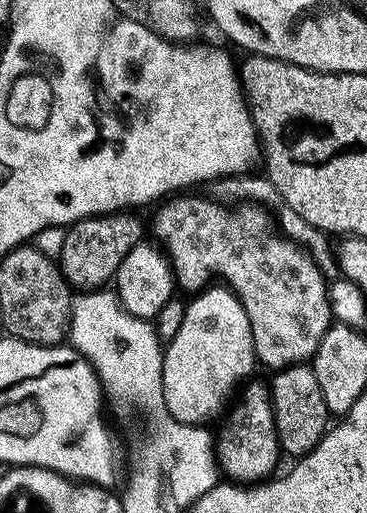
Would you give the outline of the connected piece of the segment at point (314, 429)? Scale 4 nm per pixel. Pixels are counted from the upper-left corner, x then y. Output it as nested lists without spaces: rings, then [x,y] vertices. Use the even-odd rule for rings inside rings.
[[[294,363],[275,370],[273,375],[274,380],[269,380],[268,386],[279,448],[293,457],[307,455],[326,436],[332,423],[328,405],[324,405],[324,393],[320,393],[320,385],[316,382],[314,368],[306,363]]]

